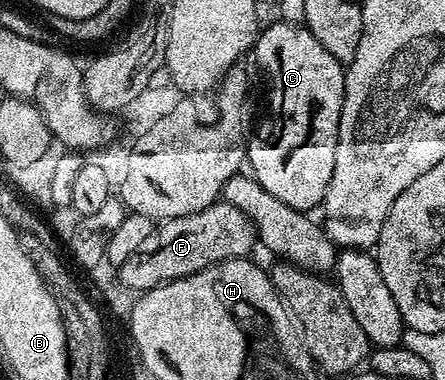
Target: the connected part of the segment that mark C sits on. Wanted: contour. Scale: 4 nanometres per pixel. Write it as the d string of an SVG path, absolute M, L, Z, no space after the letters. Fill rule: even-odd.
M275 23L270 25L269 28L267 25L257 35L254 45L256 64L264 71L264 76L268 79L268 105L265 106L264 113L261 114L260 121L256 124L256 129L253 132L251 129L250 135L247 137L246 164L250 169L251 175L255 176L257 182L262 186L262 190L270 190L270 194L274 194L274 198L279 198L282 202L286 202L286 206L294 206L294 210L311 213L313 211L312 208L319 209L323 205L324 195L330 186L330 178L334 178L334 154L338 150L338 126L340 125L340 111L344 101L344 74L346 68L345 65L336 61L334 54L329 54L322 47L322 42L318 42L318 38L314 38L314 34L310 34L308 28L299 24Z

